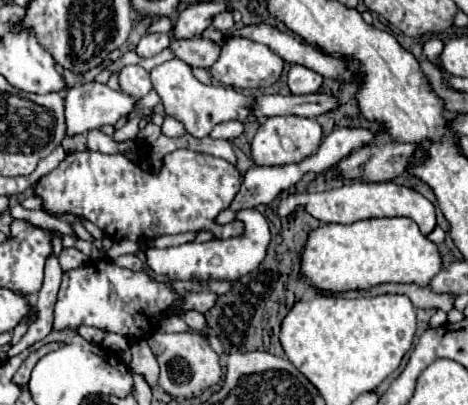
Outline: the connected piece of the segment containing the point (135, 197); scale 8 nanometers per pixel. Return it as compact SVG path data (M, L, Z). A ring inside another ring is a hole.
M174 150L166 154L158 172L144 172L122 154L76 152L68 154L58 168L36 182L34 194L42 200L48 214L74 214L90 220L112 240L148 242L164 234L182 234L196 230L212 230L216 238L230 238L244 230L240 221L216 224L216 216L226 210L242 184L240 172L222 158ZM100 172L106 172L106 182L100 182Z

